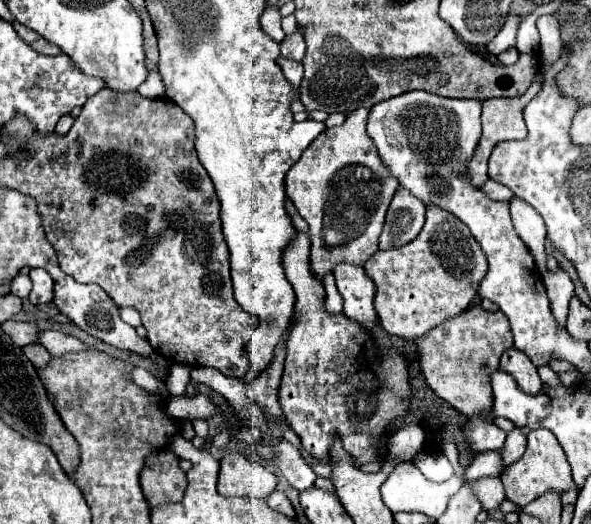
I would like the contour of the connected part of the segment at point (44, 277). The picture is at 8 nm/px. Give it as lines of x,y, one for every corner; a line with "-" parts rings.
31,269
29,275
31,275
31,281
33,281
29,301
33,305
51,303
51,299
53,299
53,279
51,279
51,275
43,269

